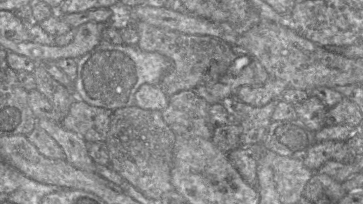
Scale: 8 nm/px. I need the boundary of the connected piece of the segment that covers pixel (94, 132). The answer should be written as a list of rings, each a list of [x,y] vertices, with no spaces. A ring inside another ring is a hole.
[[[76,99],[61,124],[81,136],[87,143],[105,142],[112,119],[112,110],[96,107]]]

